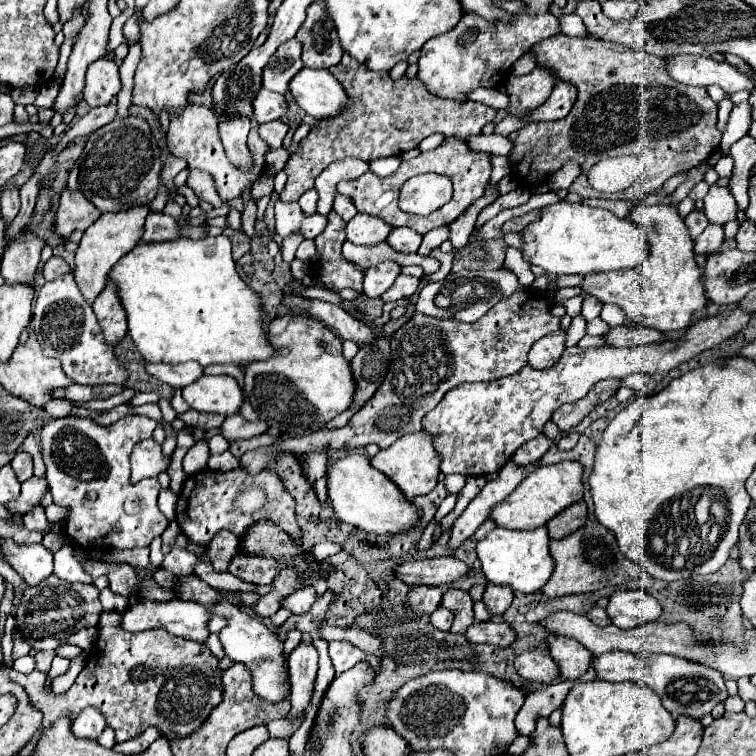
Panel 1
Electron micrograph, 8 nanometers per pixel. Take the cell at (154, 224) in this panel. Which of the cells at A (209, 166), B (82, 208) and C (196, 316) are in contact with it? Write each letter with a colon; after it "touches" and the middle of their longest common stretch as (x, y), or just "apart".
A: apart
B: apart
C: touches (162, 241)

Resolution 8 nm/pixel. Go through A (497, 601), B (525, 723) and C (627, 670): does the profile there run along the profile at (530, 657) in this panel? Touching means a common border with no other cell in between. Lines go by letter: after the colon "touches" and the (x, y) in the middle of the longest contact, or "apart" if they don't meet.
A: apart
B: touches (542, 684)
C: apart

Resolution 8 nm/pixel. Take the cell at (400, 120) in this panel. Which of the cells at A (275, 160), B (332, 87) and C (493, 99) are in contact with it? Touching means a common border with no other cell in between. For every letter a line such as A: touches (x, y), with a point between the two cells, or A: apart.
A: touches (286, 161)
B: touches (346, 94)
C: touches (484, 103)

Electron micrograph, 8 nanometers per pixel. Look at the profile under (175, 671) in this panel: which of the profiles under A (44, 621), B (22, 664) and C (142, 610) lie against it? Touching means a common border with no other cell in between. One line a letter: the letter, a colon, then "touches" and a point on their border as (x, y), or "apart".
A: touches (99, 618)
B: touches (22, 672)
C: touches (156, 627)

